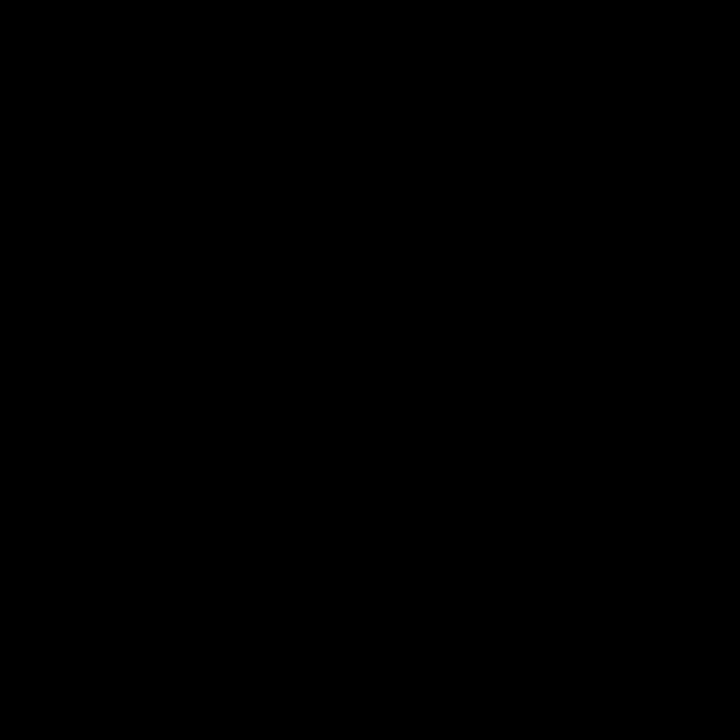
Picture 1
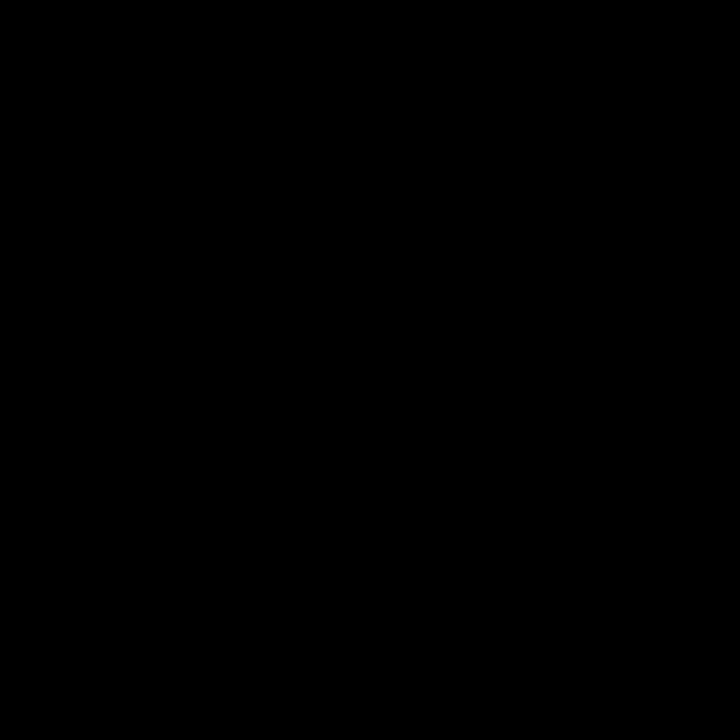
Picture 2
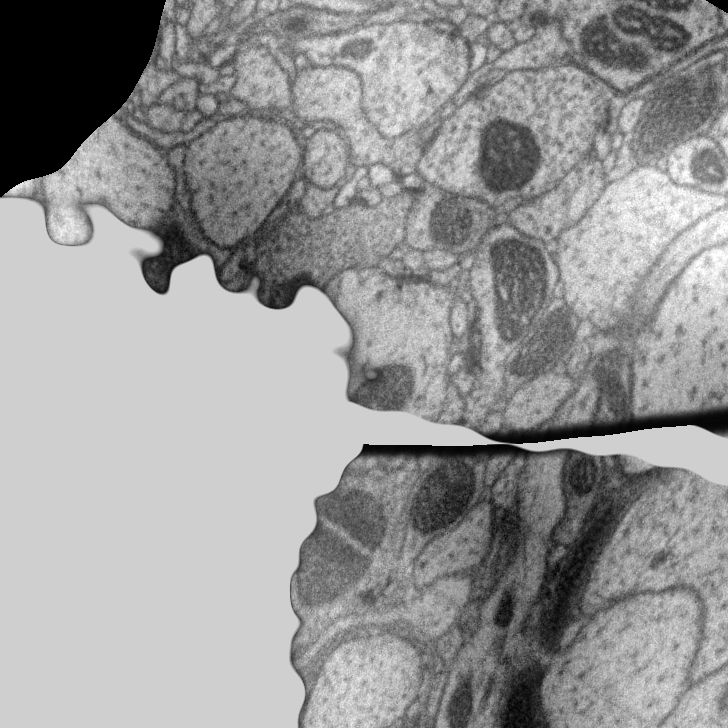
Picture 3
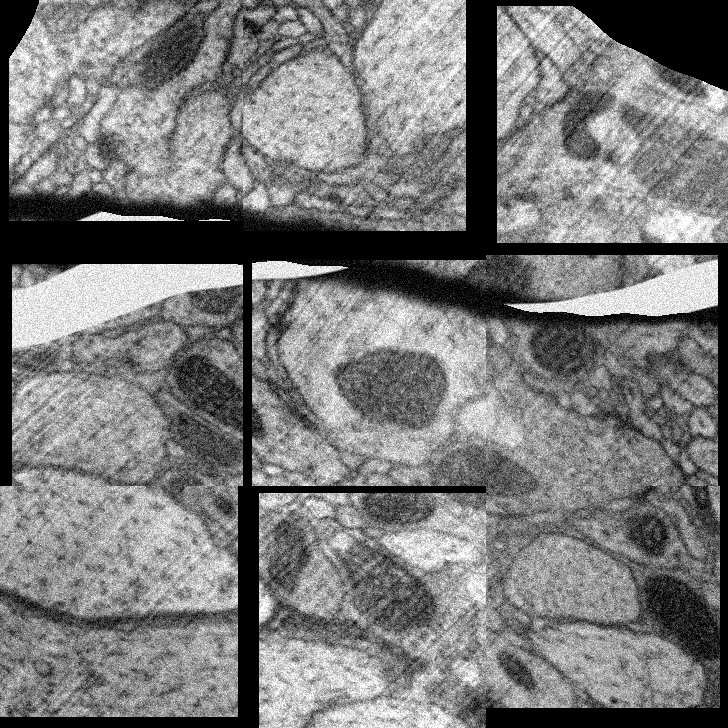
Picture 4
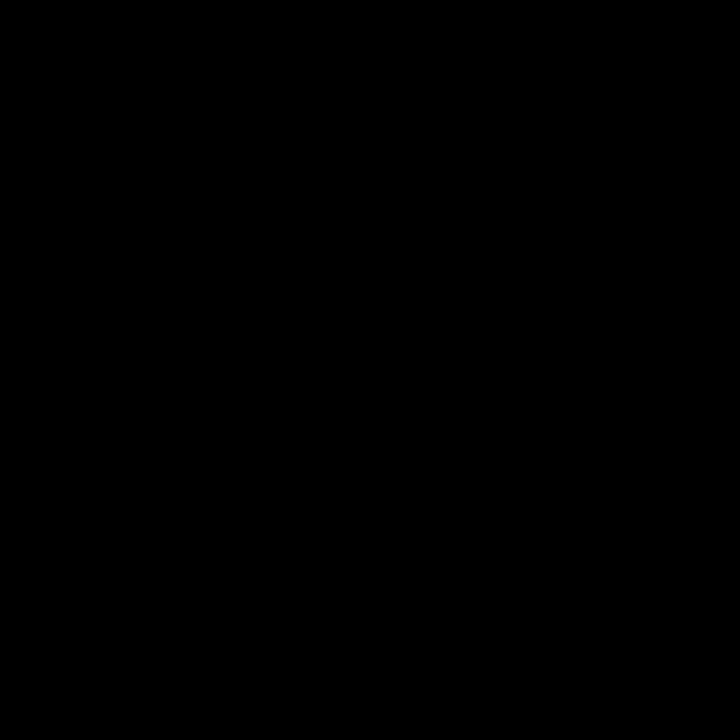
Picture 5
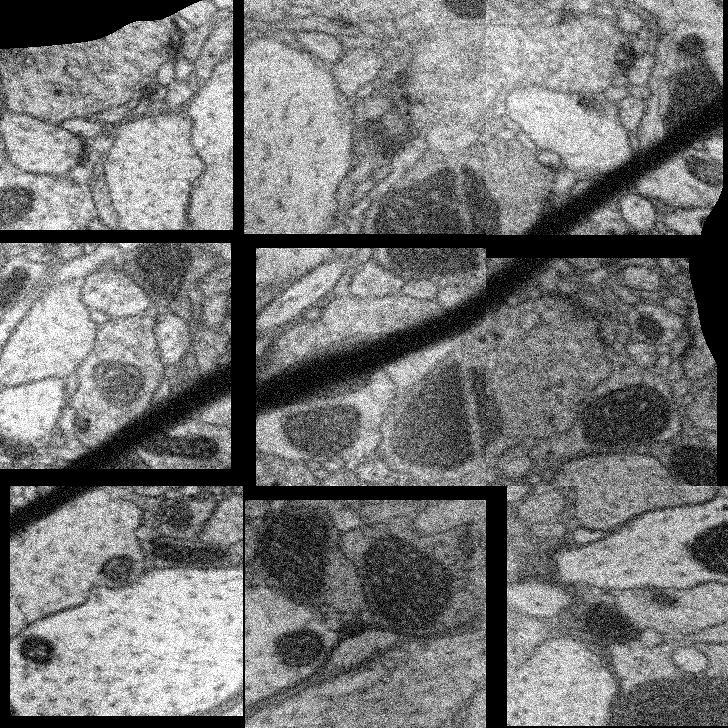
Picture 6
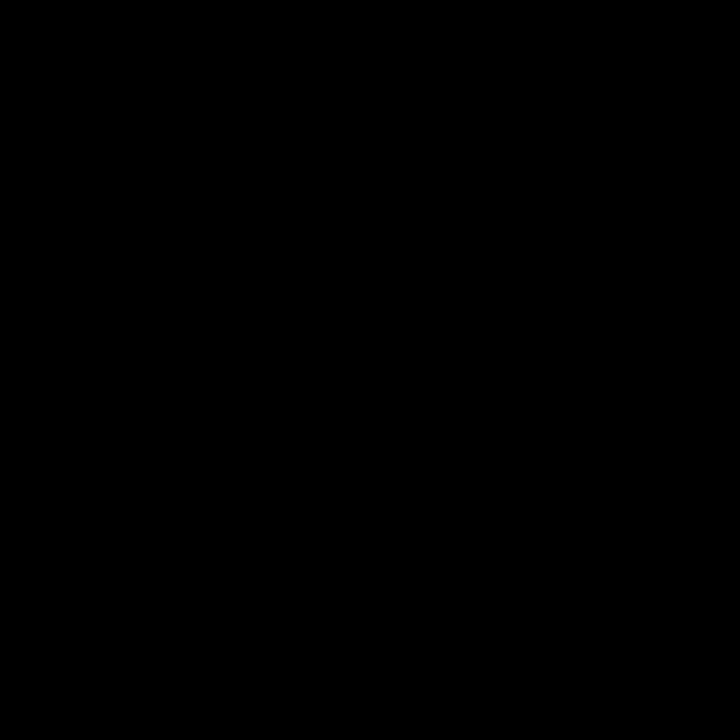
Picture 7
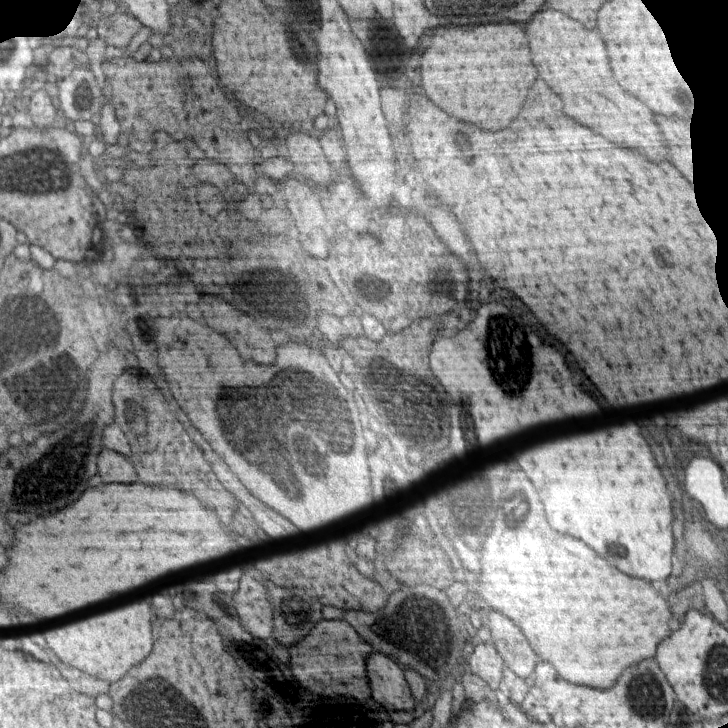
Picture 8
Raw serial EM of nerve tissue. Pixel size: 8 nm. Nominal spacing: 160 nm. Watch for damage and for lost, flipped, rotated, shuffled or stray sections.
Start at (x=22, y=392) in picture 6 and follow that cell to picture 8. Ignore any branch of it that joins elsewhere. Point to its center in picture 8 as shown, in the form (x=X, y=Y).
(x=390, y=687)

